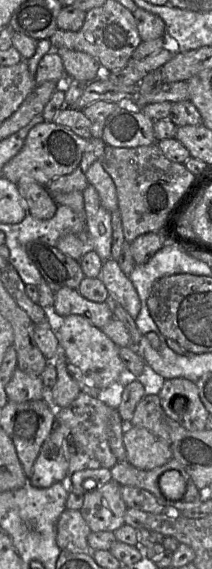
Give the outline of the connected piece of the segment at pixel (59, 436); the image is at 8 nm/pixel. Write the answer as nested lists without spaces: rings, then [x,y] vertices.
[[[56,424],[41,447],[28,484],[37,488],[48,488],[64,482],[69,476],[69,436],[65,425]]]

